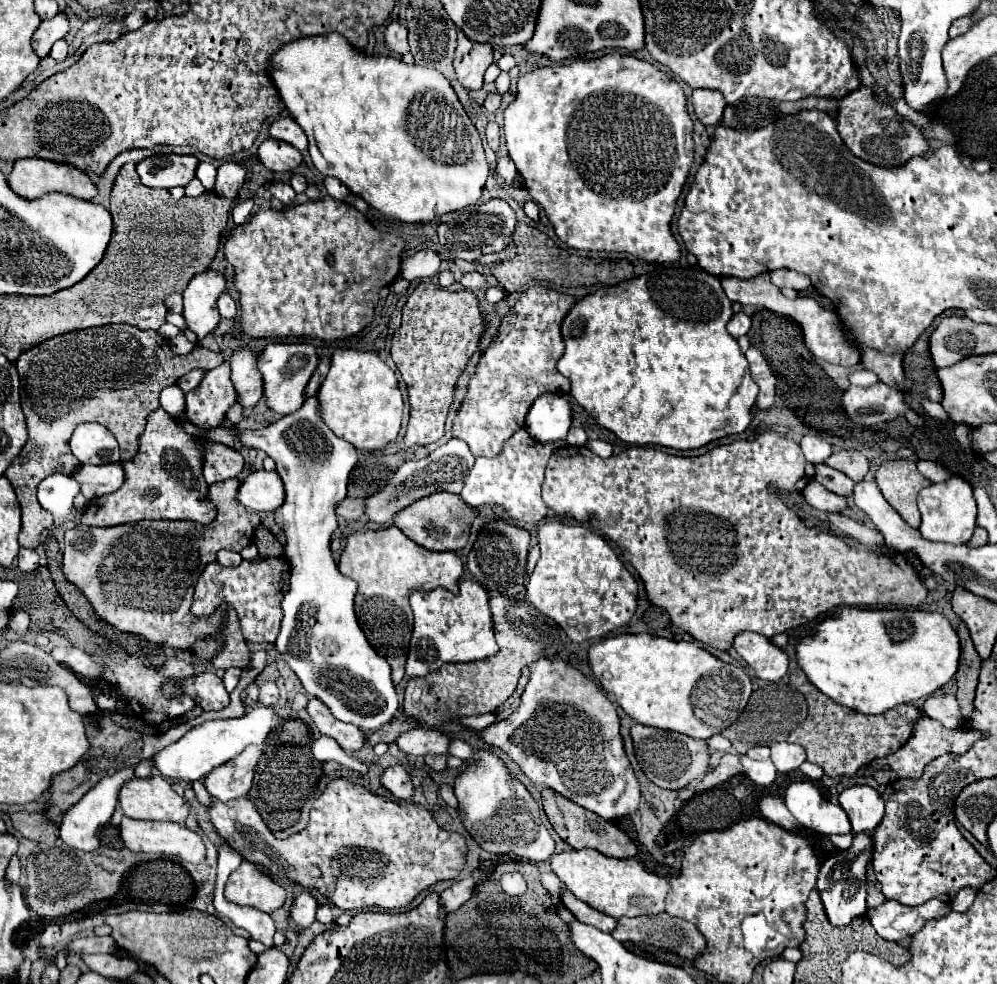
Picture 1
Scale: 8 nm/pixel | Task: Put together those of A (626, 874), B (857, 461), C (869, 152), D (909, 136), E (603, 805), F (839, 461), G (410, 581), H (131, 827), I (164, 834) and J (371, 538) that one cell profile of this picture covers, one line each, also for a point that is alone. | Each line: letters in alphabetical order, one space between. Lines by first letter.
A
B F
C D
E
G J
H I

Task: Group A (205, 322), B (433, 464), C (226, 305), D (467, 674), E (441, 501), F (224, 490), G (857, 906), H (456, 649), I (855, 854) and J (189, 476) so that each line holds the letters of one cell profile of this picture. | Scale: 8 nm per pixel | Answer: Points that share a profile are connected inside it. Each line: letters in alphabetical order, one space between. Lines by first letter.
A
B
C
D
E
F
G I
H
J

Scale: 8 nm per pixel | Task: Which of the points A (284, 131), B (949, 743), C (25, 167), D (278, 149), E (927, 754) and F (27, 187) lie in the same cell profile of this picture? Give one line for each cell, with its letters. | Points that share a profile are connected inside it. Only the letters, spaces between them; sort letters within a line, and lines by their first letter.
A
B E
C F
D

